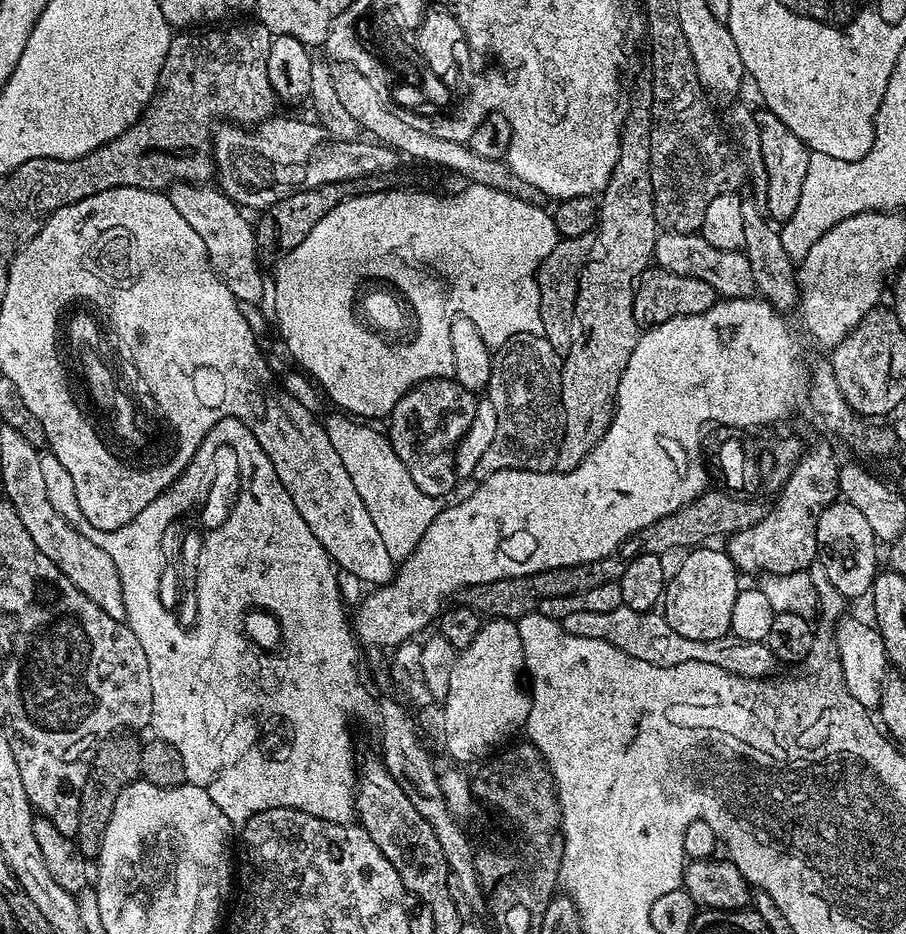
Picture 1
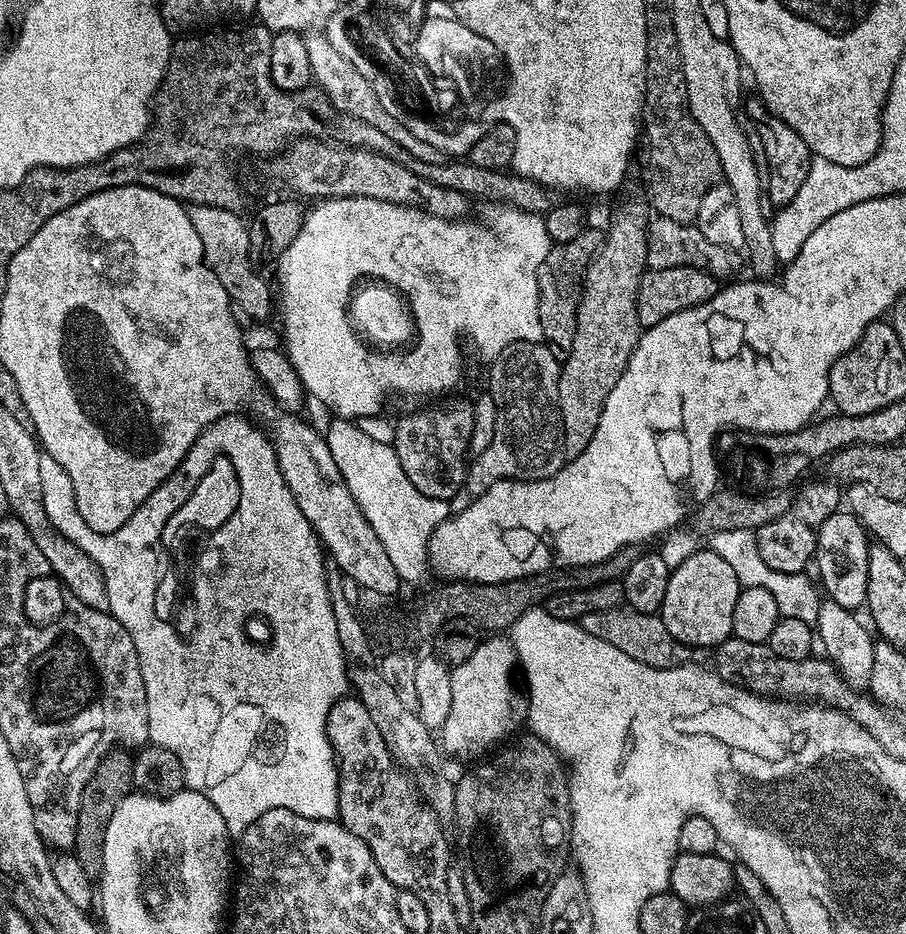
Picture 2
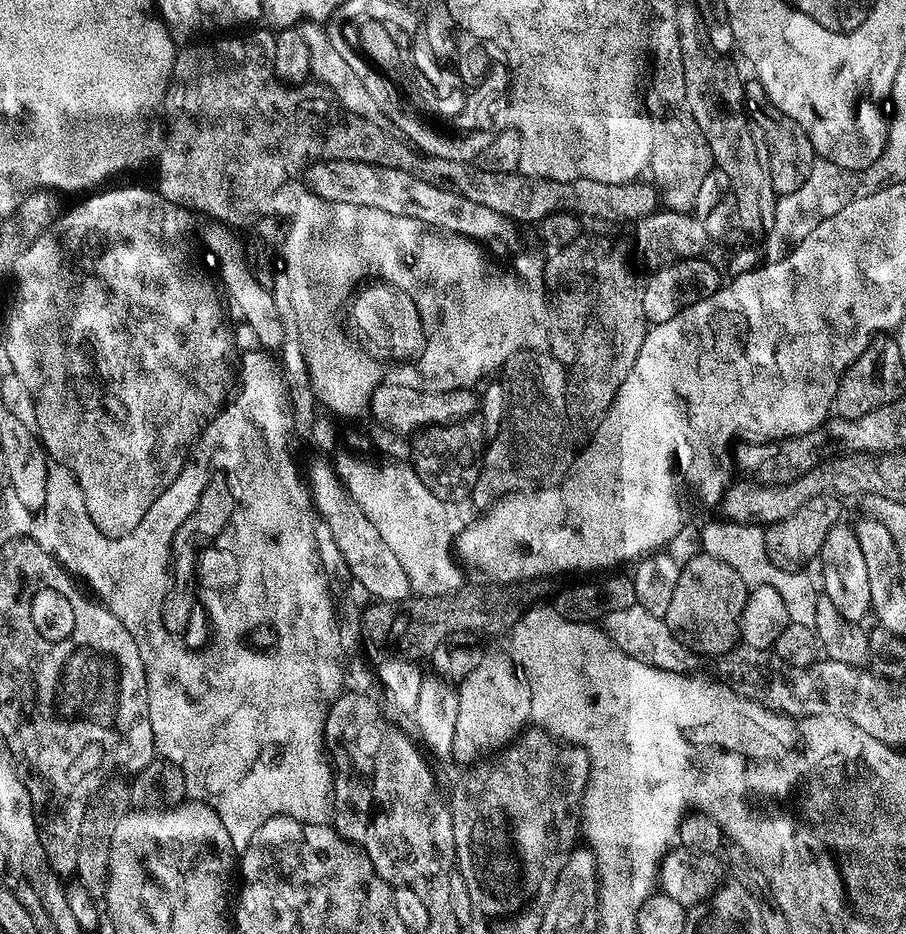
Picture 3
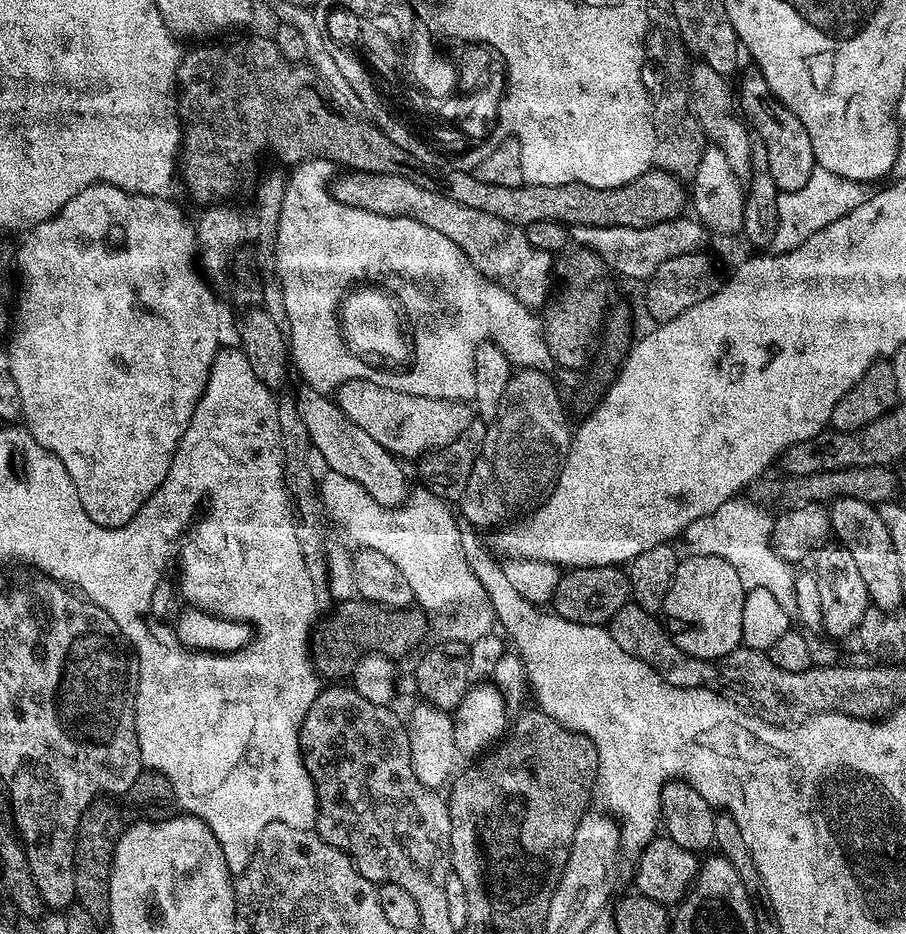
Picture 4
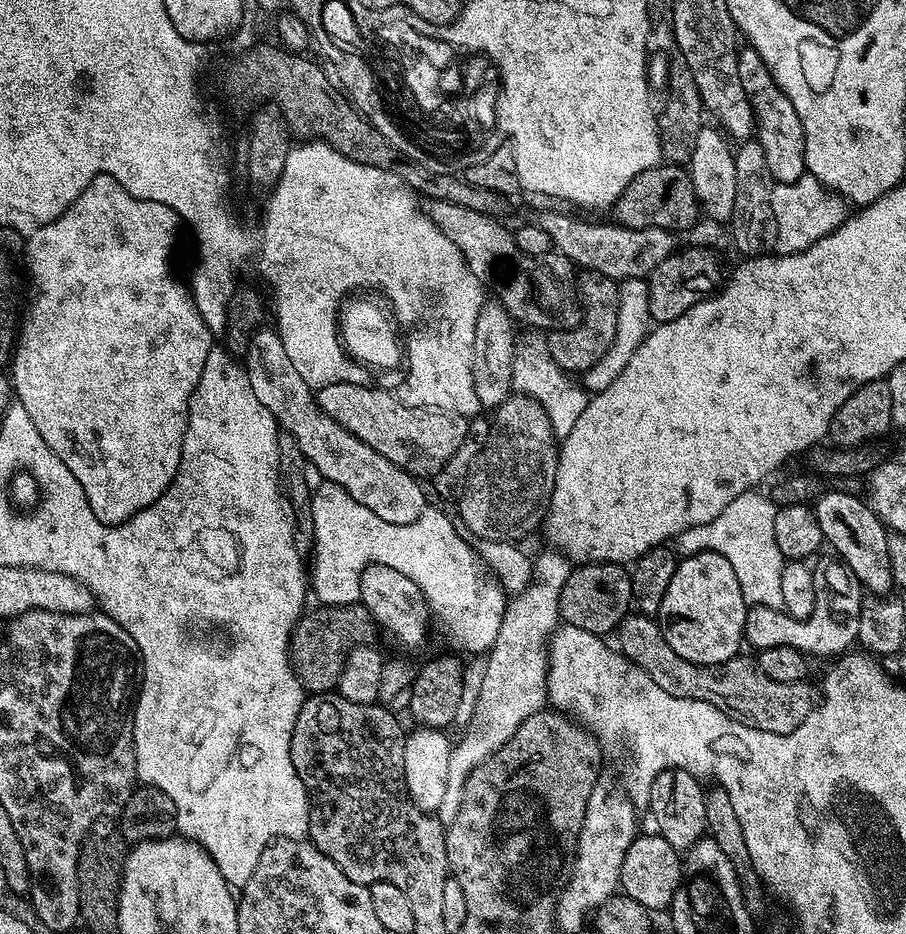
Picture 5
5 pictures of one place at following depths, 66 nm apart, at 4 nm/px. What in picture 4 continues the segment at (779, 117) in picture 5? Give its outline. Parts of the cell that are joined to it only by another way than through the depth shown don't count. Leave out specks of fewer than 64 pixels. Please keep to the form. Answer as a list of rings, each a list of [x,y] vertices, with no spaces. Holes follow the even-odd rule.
[[[748,66],[748,69],[742,72],[739,73],[738,108],[766,150],[766,171],[780,192],[802,190],[810,174],[818,167],[812,149],[812,139],[810,134],[806,134],[806,126],[798,122],[791,110],[772,93],[770,86],[766,86],[766,78],[757,68]]]

